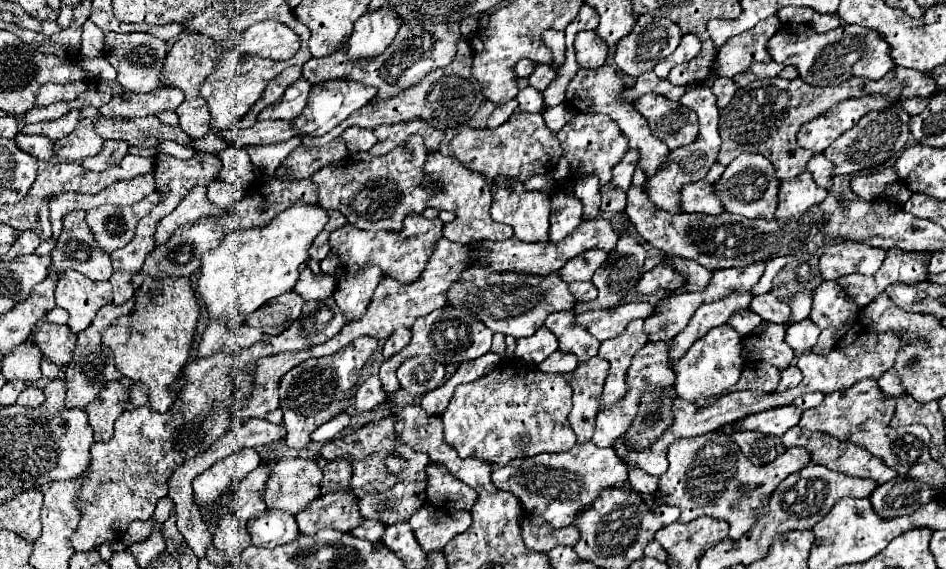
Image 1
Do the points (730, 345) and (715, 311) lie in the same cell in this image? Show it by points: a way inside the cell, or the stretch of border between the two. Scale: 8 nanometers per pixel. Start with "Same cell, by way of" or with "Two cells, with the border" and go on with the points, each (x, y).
Two cells, with the border (675, 361), (680, 360), (698, 338), (702, 338), (710, 330), (727, 323)

